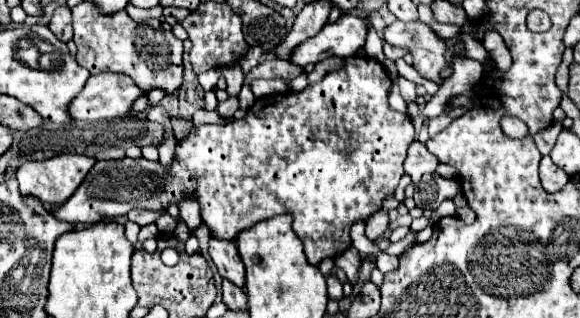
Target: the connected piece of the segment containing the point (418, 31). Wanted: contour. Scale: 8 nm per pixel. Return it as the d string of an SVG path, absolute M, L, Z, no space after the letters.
M400 21L384 29L384 41L396 47L404 47L414 57L414 69L428 81L444 85L440 77L442 69L448 67L446 39L440 39L434 29L422 21Z

